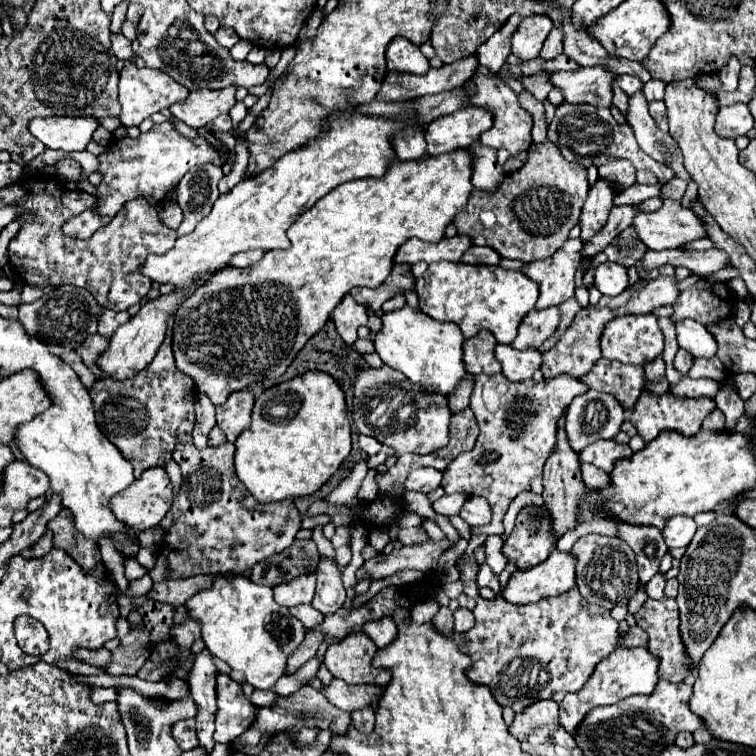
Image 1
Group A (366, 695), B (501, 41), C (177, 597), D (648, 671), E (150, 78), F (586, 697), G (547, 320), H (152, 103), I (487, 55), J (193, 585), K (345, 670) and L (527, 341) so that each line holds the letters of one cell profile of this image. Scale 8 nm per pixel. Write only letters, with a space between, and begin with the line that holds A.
A
B I
C J
D F
E H
G L
K

